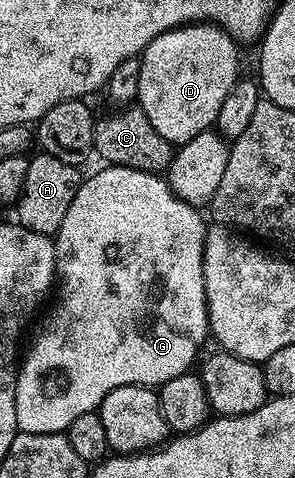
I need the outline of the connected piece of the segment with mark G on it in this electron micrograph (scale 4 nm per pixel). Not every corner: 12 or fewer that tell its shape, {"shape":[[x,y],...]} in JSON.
{"shape":[[107,164],[54,243],[20,433],[161,387],[208,341],[207,222]]}

